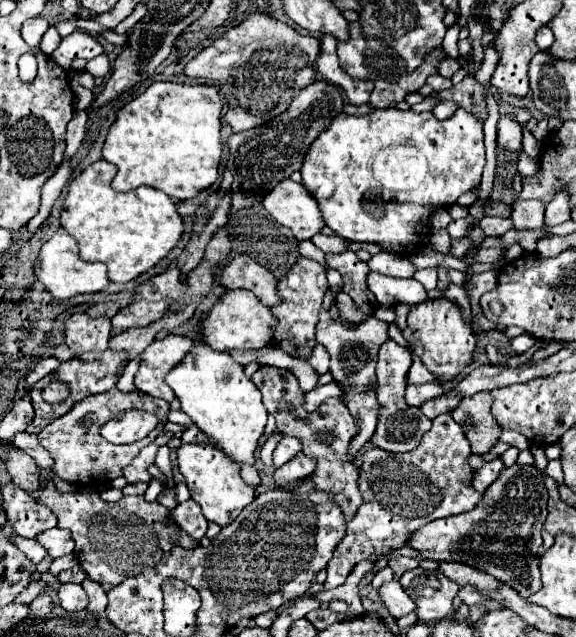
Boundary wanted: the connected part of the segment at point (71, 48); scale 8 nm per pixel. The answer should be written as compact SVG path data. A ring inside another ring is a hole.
M74 31L72 35L62 39L60 47L52 53L52 59L60 67L68 69L72 59L86 59L86 61L90 61L92 57L96 57L100 53L104 53L104 49L92 35L88 35L84 31Z

